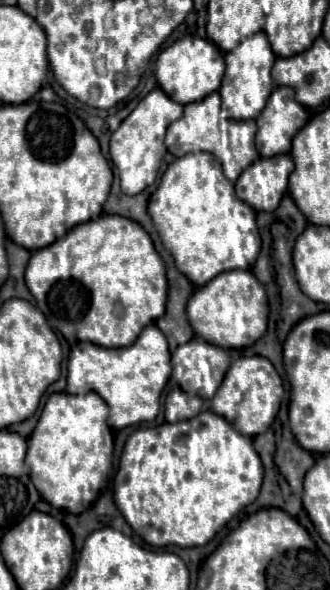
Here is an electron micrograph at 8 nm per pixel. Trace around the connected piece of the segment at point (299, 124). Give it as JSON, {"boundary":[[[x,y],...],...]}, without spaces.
{"boundary":[[[277,86],[273,96],[269,96],[269,104],[257,118],[255,144],[259,154],[263,158],[287,154],[291,150],[293,136],[303,128],[307,118],[309,114],[301,104],[297,104],[293,88]]]}

